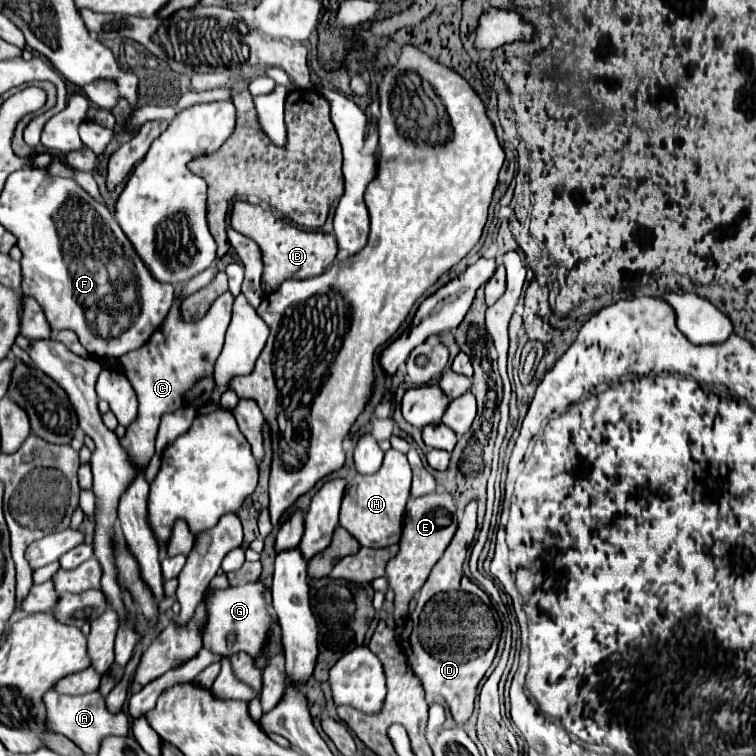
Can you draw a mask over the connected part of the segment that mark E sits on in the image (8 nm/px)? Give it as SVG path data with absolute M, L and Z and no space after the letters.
M431 493L431 495L409 499L407 511L405 511L403 535L399 541L399 553L389 561L387 575L385 575L389 581L389 587L395 591L395 621L397 621L397 625L407 617L409 601L425 585L433 565L441 559L451 537L455 535L457 521L453 515L455 515L455 503L449 493Z

